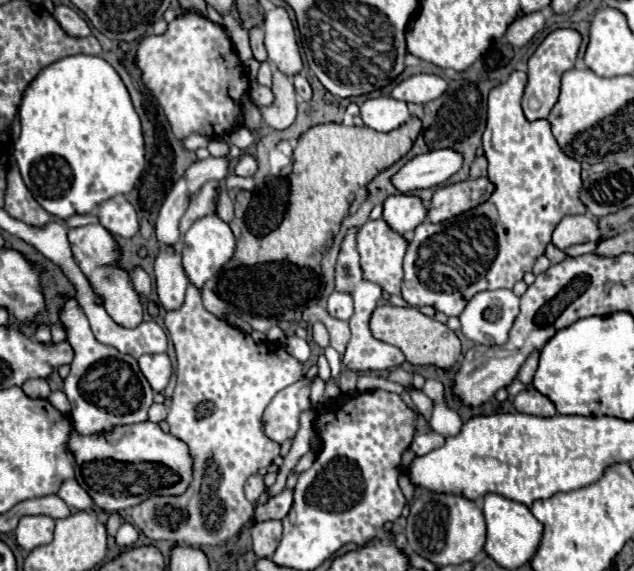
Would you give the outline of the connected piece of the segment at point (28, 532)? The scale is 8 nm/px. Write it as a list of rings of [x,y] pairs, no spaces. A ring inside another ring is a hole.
[[[26,515],[16,527],[16,541],[22,549],[32,551],[38,545],[48,545],[54,535],[54,519],[46,515]]]

